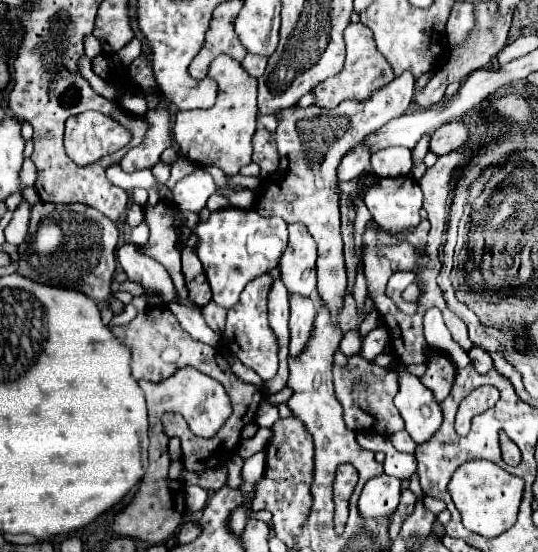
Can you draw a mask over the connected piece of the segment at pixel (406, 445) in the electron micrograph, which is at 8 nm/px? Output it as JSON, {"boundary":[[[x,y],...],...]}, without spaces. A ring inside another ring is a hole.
{"boundary":[[[405,430],[399,431],[390,436],[390,440],[396,450],[415,454],[414,449],[416,449],[417,444],[411,439]]]}

